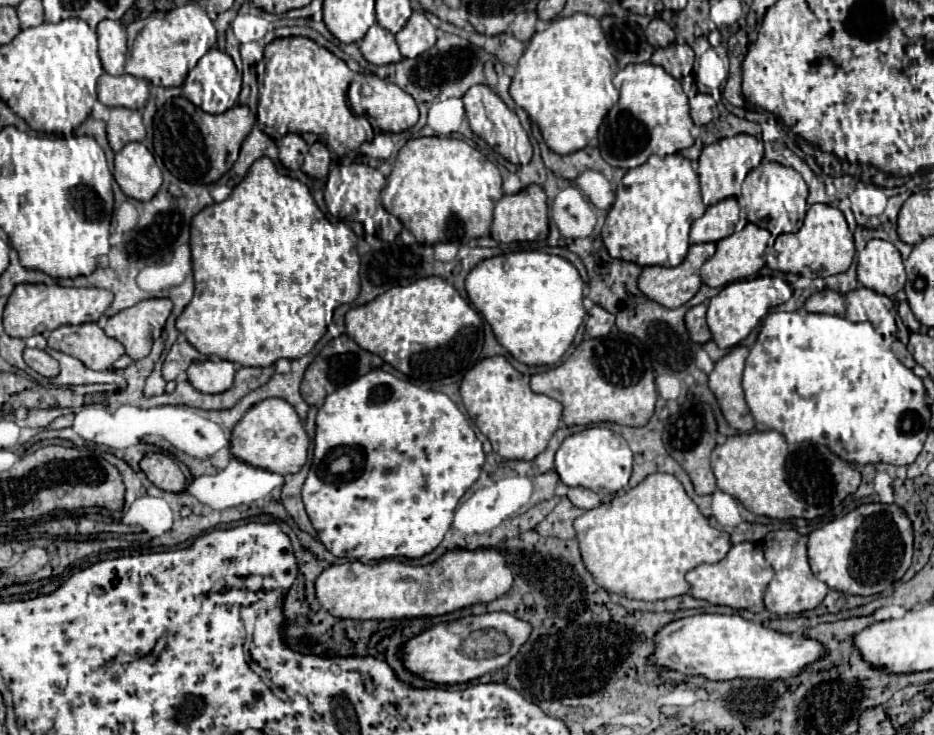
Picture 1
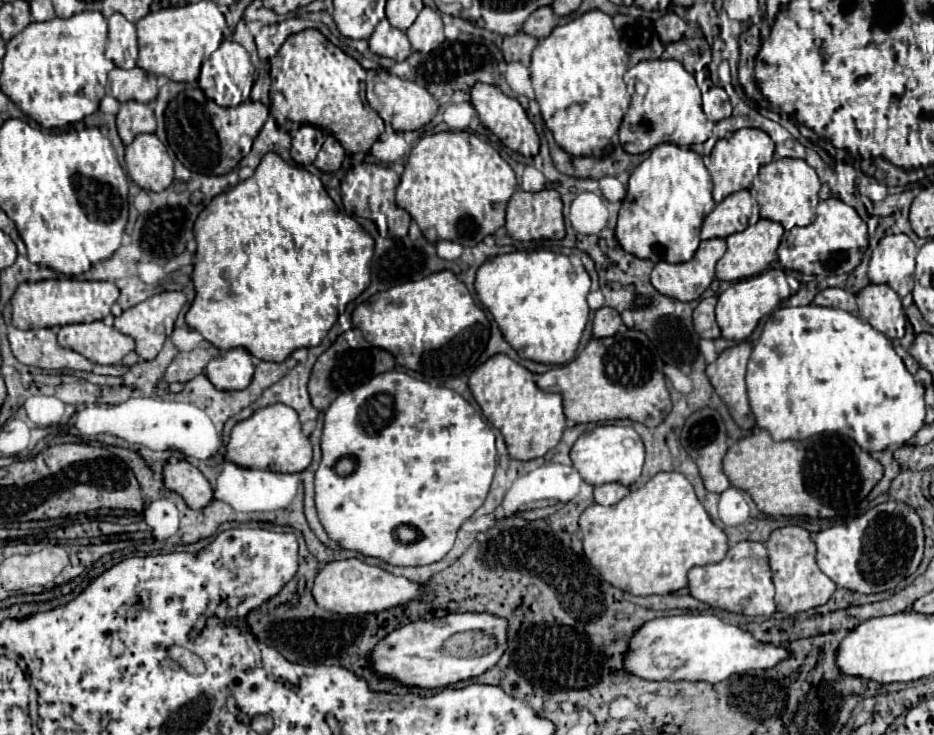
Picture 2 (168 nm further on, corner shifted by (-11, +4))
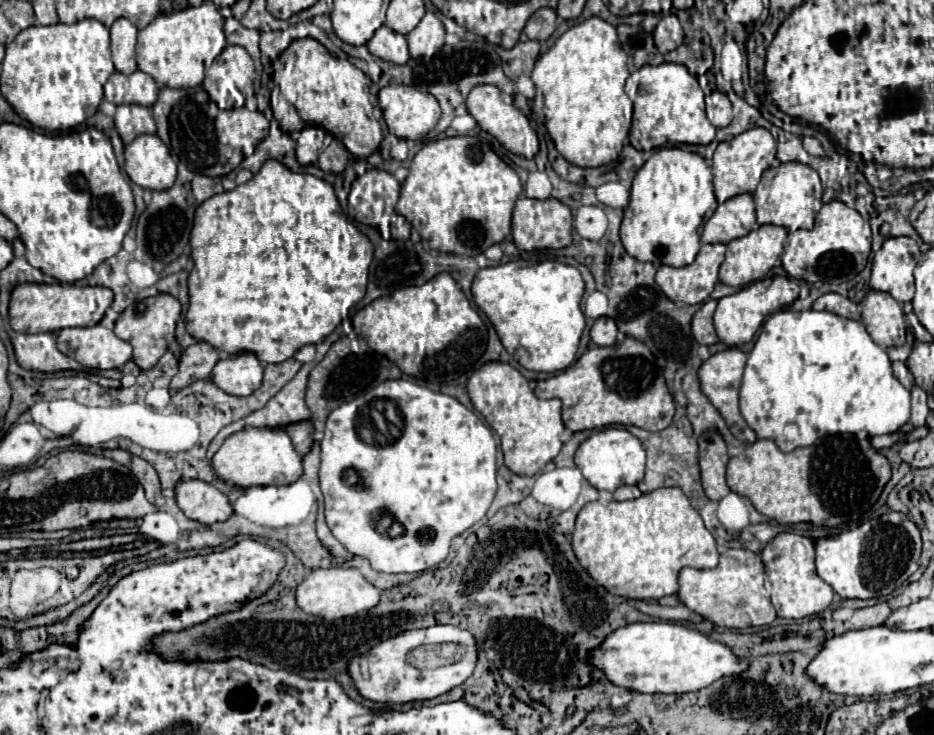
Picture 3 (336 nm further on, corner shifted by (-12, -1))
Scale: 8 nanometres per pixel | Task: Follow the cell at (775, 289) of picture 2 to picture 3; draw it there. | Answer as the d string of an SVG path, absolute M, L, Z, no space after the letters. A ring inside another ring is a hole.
M774 276L774 278L756 280L748 286L744 286L742 290L738 290L736 294L720 298L716 312L714 312L714 328L716 328L718 338L728 346L742 346L742 344L750 342L754 338L756 330L762 326L762 322L770 314L788 308L798 298L799 291L800 286L797 280L786 278L786 276Z

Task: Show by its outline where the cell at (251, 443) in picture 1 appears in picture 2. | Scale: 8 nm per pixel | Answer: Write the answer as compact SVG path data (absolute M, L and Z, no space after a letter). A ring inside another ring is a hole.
M275 403L255 411L249 419L237 423L231 431L229 443L225 445L225 459L247 469L279 471L279 473L299 473L313 457L311 441L301 433L301 423L295 409Z

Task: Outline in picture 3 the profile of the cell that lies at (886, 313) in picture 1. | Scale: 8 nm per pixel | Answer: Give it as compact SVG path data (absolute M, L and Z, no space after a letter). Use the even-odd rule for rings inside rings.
M870 290L862 302L862 322L878 346L902 346L906 336L904 312L888 292Z

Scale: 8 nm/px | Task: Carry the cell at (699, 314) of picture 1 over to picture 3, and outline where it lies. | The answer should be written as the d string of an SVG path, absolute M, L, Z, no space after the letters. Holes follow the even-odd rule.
M706 300L702 304L702 308L692 318L692 334L694 334L694 338L696 338L696 342L706 344L706 346L718 342L718 336L716 336L714 324L712 324L714 310L716 310L716 300Z

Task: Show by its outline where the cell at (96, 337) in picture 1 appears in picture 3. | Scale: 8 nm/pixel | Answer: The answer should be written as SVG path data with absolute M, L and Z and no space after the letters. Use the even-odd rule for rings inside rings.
M102 324L60 330L58 348L82 366L98 370L120 368L132 358L132 346Z

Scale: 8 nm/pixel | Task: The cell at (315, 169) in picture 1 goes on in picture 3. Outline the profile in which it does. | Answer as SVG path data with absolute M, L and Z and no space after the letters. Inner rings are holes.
M332 140L332 144L320 154L318 158L318 166L324 172L332 172L332 174L340 174L344 172L346 164L348 164L348 150L344 148L344 144L340 140Z

